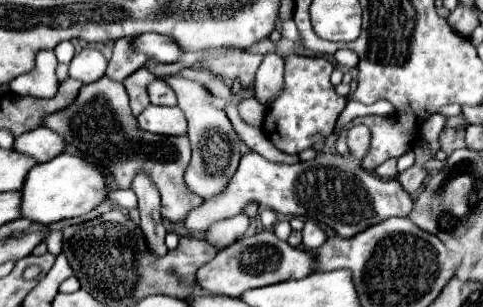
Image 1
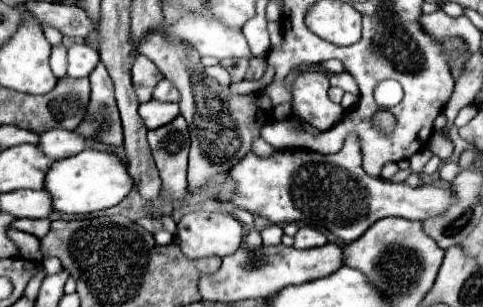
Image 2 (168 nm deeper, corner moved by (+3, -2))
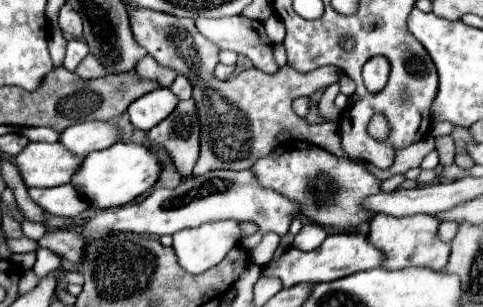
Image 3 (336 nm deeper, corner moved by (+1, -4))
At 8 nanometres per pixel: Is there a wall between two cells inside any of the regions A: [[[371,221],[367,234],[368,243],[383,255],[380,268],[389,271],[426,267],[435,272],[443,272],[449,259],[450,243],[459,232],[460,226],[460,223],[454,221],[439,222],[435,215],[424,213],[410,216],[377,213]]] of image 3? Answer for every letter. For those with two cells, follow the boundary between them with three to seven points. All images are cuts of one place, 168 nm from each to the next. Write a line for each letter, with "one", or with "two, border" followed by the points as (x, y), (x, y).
A: two, border (441, 222), (437, 227), (436, 236), (449, 244)

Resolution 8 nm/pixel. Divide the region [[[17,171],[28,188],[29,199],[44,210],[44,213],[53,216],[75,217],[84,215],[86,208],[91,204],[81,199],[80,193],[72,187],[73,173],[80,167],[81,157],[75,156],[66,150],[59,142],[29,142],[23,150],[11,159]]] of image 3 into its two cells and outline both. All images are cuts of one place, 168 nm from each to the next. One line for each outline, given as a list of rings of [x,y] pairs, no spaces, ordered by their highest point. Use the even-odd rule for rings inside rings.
[[[29,142],[11,159],[27,188],[55,188],[71,183],[73,173],[80,167],[81,157],[66,150],[59,142]]]
[[[72,183],[55,188],[28,188],[28,196],[44,213],[53,216],[75,217],[86,214],[84,210],[91,208]]]

